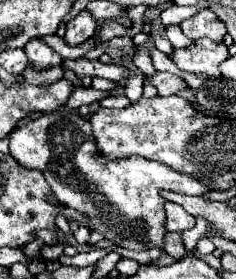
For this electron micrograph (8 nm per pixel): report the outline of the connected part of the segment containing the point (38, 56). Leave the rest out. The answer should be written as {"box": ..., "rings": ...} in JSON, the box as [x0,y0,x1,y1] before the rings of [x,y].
{"box":[25,38,61,70],"rings":[[[33,38],[31,42],[27,42],[25,46],[25,54],[29,58],[29,64],[35,68],[35,70],[47,70],[51,66],[61,66],[61,56],[51,50],[47,44],[43,44],[39,38]]]}

